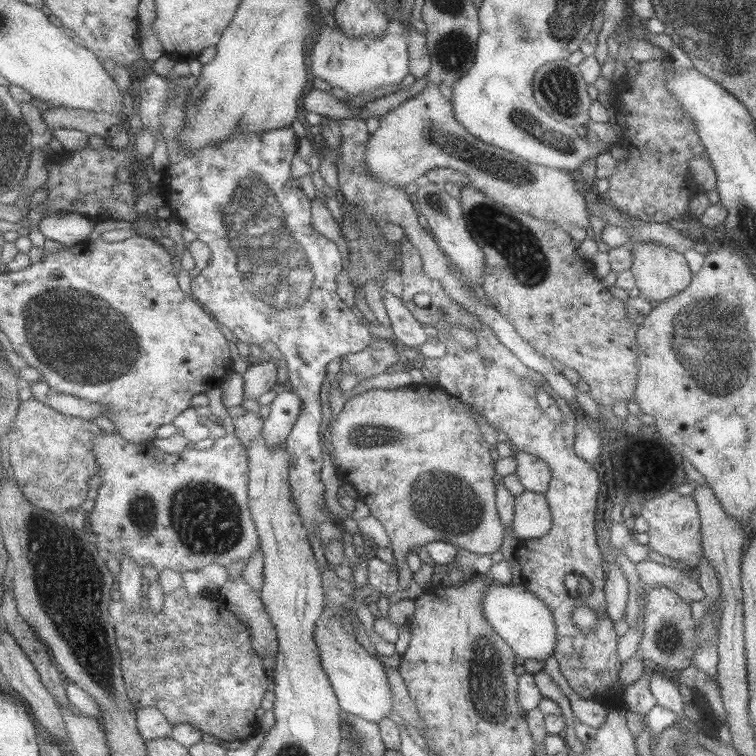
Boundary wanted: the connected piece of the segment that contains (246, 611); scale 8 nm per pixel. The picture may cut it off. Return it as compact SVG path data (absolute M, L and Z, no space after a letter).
M240 575L239 577L231 578L219 589L221 593L222 601L226 603L227 608L236 614L242 620L250 622L250 629L252 630L251 646L253 650L261 655L261 662L265 666L269 676L269 690L273 692L274 688L277 688L277 683L274 682L276 675L276 668L278 663L279 643L276 628L270 621L270 615L265 608L264 602L260 597L259 591L251 588L249 583Z

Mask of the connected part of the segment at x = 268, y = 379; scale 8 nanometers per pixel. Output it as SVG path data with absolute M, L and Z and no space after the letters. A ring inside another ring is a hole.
M272 360L250 365L243 374L246 398L258 401L260 396L273 390L277 381L277 366Z

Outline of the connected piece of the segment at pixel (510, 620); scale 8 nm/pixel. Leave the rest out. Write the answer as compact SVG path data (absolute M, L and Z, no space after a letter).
M489 581L482 596L482 615L509 648L523 660L545 660L553 654L556 628L550 610L525 588L524 583L499 585Z

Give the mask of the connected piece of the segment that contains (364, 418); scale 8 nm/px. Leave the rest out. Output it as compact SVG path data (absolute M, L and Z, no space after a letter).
M415 383L390 390L371 389L365 391L364 393L358 394L357 396L351 397L346 402L346 405L343 407L343 412L341 412L339 416L336 416L335 422L330 422L331 426L329 426L329 428L326 430L324 434L325 436L324 443L328 450L327 453L330 452L331 461L334 463L334 467L336 468L339 479L342 482L353 485L353 487L357 489L357 491L359 492L359 500L361 500L366 506L368 506L369 510L371 511L371 514L375 516L375 518L378 518L383 523L384 529L386 530L387 536L389 537L389 542L390 542L389 548L391 551L393 551L393 558L395 559L395 566L397 568L396 573L397 573L397 584L399 588L398 592L402 595L402 598L404 597L403 593L407 590L407 587L409 587L409 581L413 577L413 574L408 568L405 561L407 553L422 550L425 544L435 541L448 542L449 544L456 546L456 548L462 548L463 550L467 550L468 552L474 554L487 554L487 555L491 555L493 552L497 551L501 546L502 537L504 536L504 528L503 525L501 524L501 521L499 520L498 512L495 505L495 485L493 484L494 462L489 456L489 450L488 450L489 447L485 443L485 440L483 440L481 429L479 428L479 426L477 426L475 418L471 416L471 412L467 410L468 405L469 404L464 403L458 396L450 395L445 389L441 388L439 385L435 383L424 383L424 384Z

